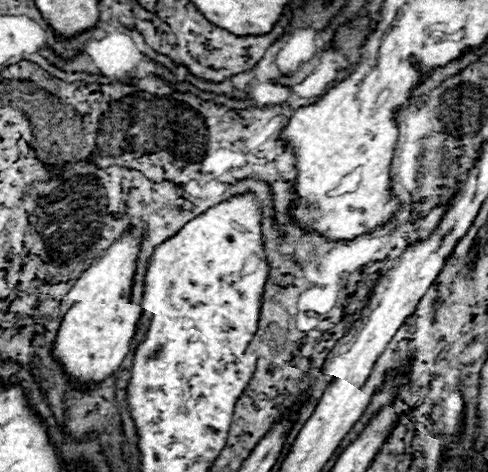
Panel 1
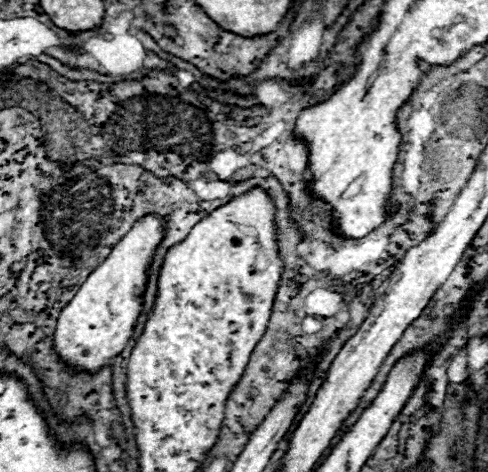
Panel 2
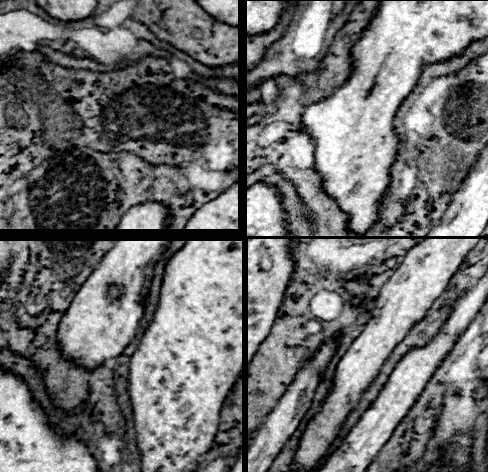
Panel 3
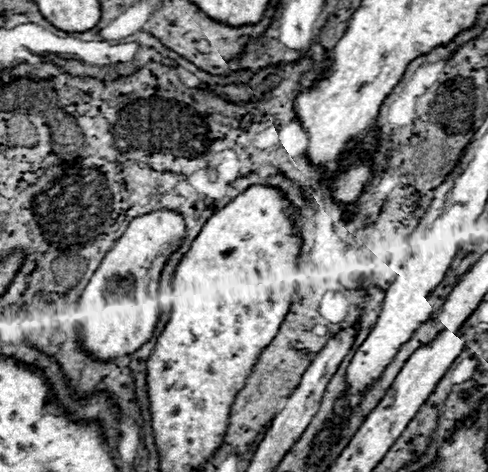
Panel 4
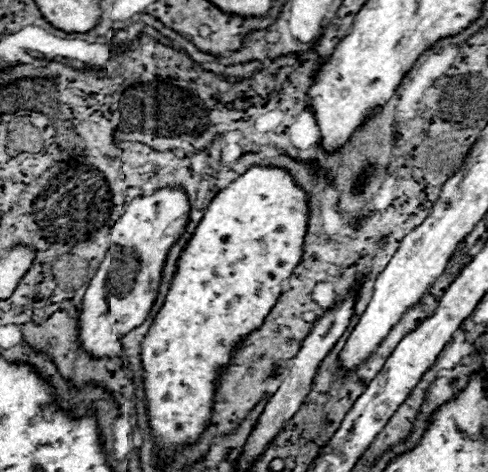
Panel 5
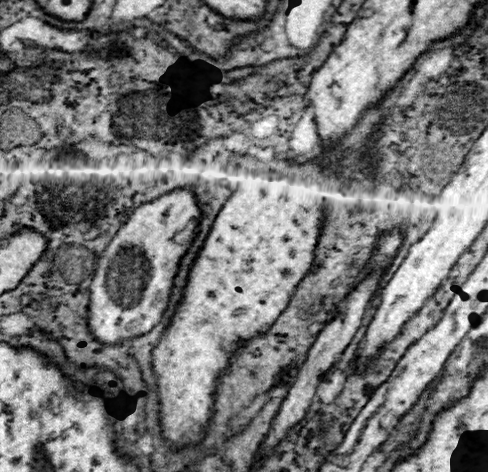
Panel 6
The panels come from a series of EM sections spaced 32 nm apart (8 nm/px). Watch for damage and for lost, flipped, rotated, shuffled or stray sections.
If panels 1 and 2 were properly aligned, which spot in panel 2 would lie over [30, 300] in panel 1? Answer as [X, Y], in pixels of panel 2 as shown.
[23, 297]

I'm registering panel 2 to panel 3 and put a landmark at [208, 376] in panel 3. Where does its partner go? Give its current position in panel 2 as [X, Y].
[211, 372]

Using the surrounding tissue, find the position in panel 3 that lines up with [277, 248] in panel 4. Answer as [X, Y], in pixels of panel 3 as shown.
[280, 243]

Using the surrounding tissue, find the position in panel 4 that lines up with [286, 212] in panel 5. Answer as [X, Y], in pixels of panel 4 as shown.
[286, 227]

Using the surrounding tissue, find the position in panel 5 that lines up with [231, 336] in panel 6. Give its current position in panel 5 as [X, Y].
[225, 326]

